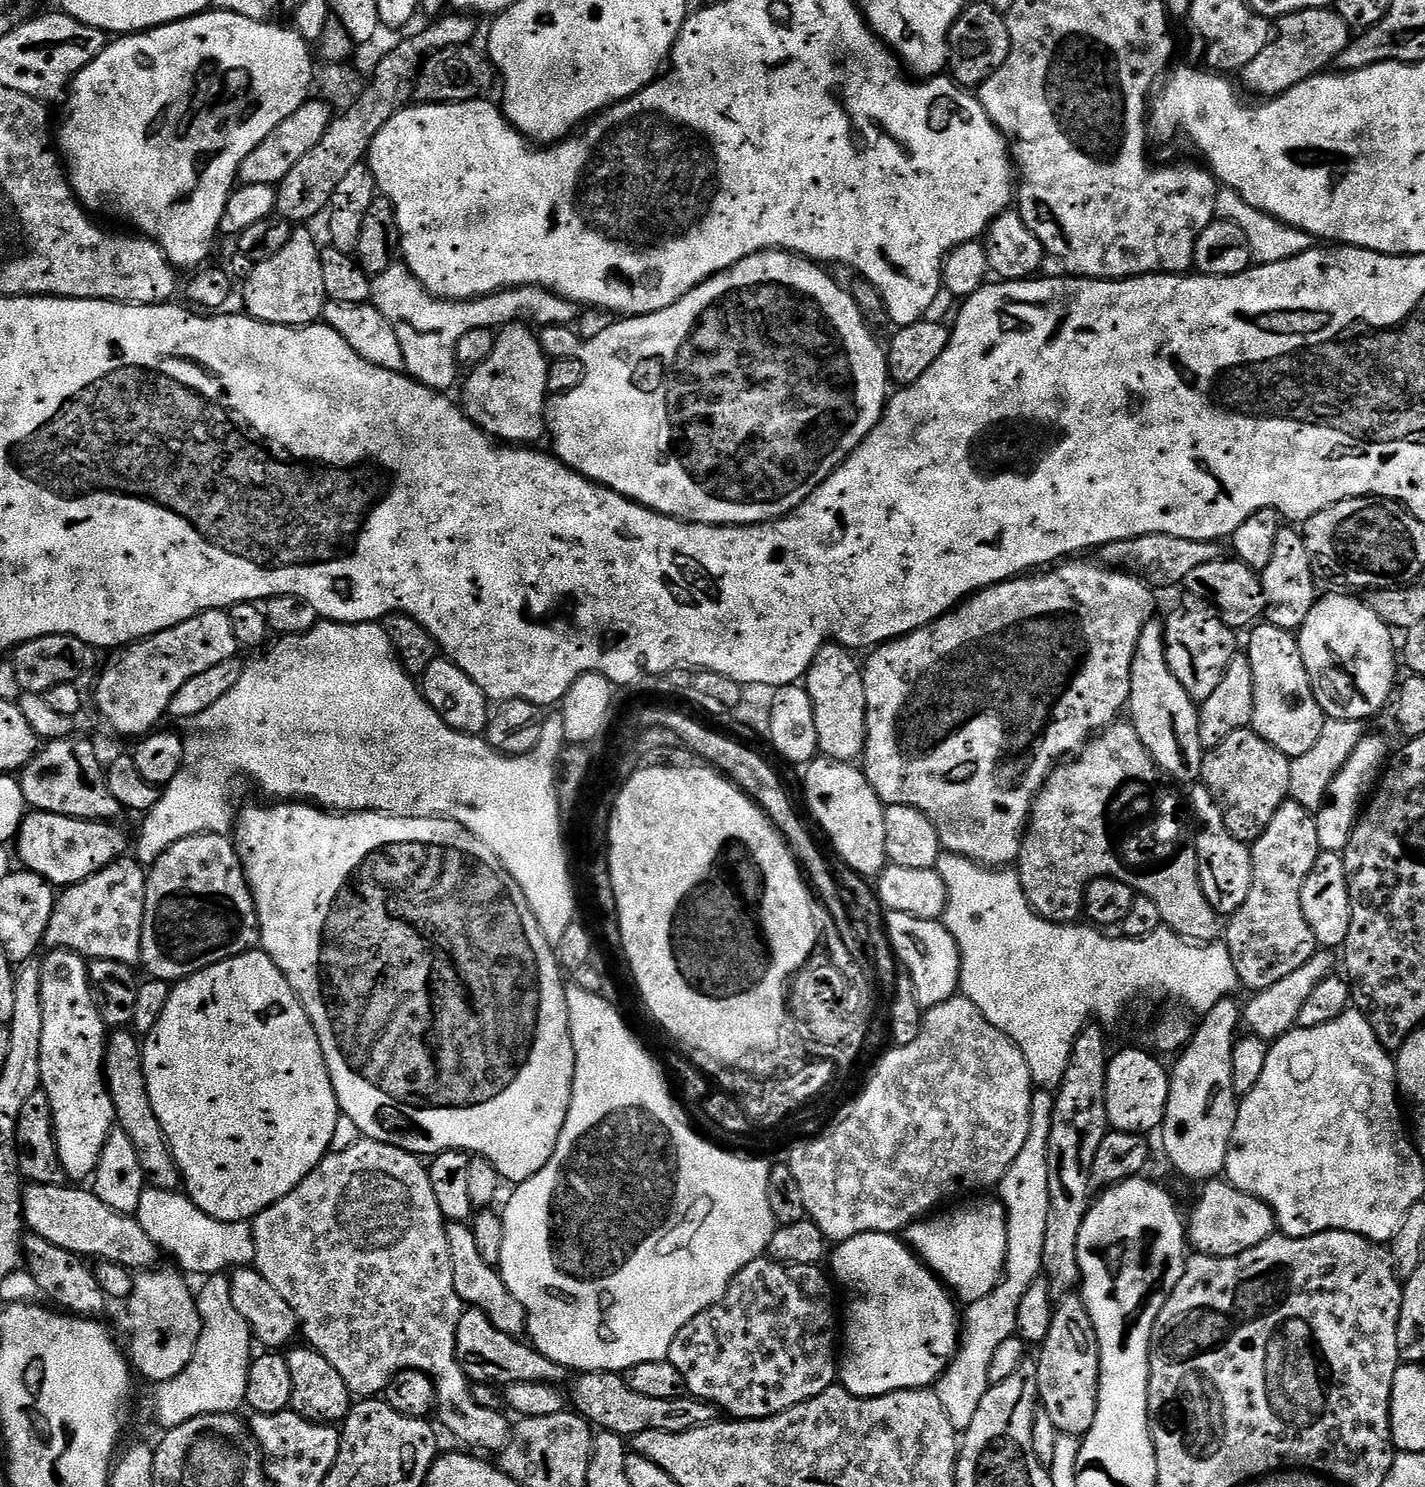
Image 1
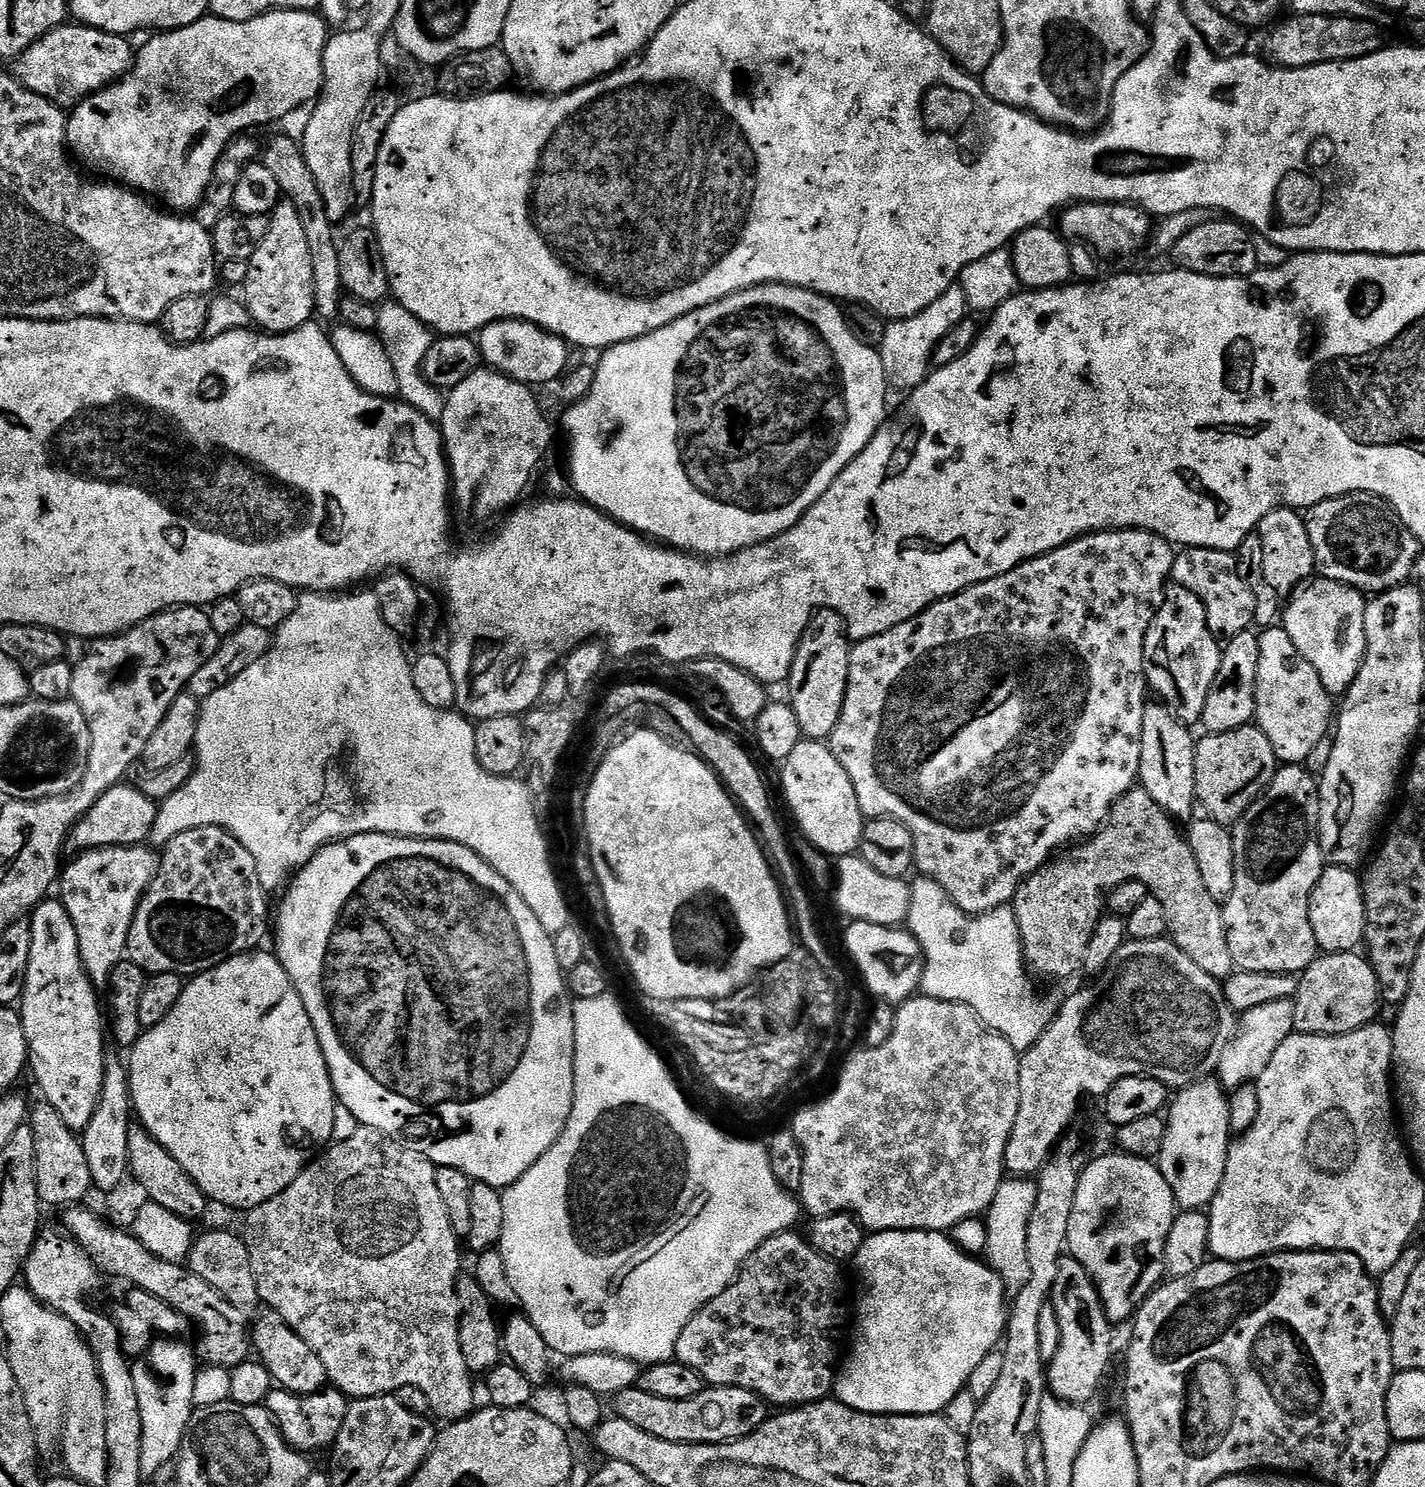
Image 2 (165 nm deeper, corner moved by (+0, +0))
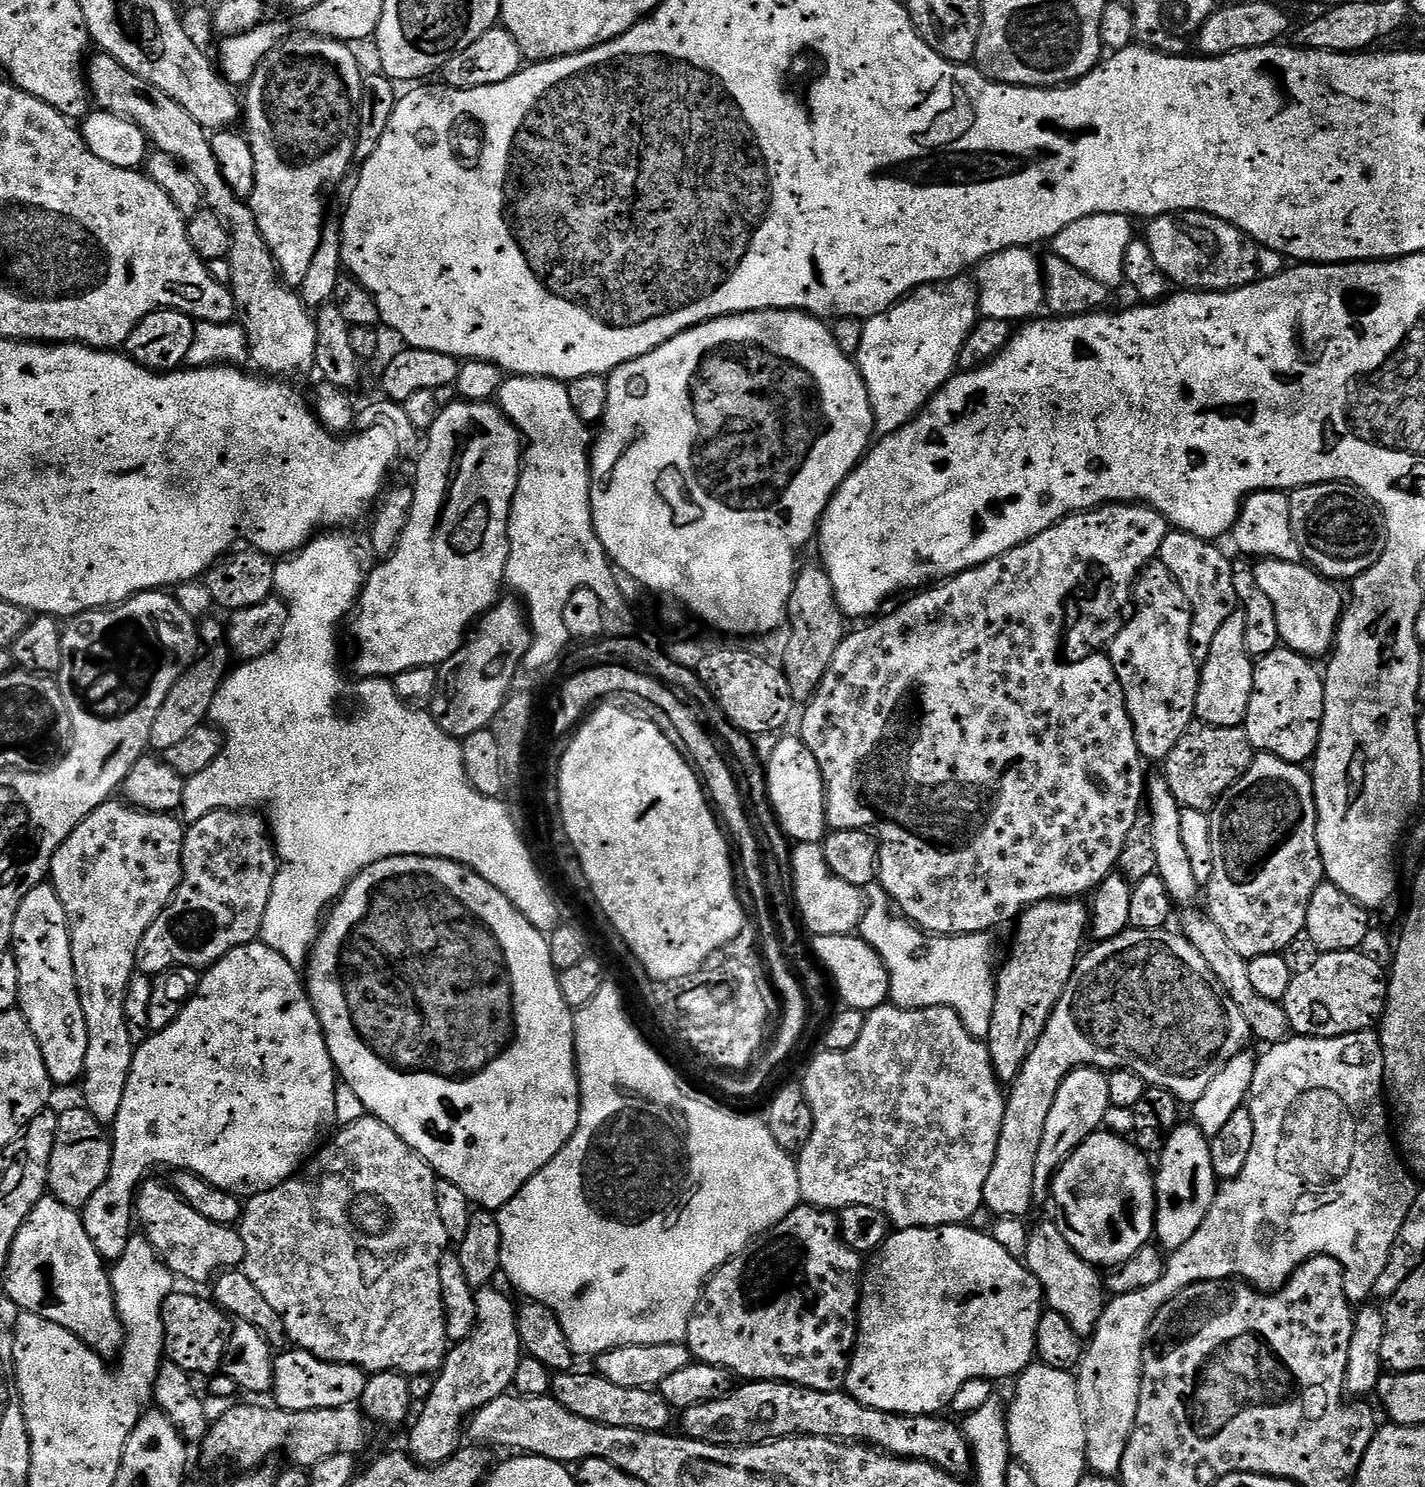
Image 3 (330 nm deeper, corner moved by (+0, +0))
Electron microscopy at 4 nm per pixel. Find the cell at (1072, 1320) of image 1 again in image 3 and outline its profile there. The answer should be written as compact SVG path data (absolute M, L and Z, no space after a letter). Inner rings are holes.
M1048 1220L1042 1221L1041 1224L1033 1223L1022 1260L1032 1271L1034 1278L1040 1280L1047 1307L1062 1314L1062 1318L1066 1318L1066 1322L1074 1326L1074 1330L1081 1338L1091 1337L1104 1313L1106 1303L1104 1281L1101 1273L1093 1265L1086 1263L1072 1249L1070 1242L1066 1242L1063 1227L1059 1223L1051 1224Z

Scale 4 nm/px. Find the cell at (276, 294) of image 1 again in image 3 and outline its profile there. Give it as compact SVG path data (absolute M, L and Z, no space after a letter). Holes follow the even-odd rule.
M299 34L300 36L289 35L281 39L276 45L276 49L256 67L256 73L246 85L248 93L242 96L242 124L248 127L246 139L248 145L252 147L254 158L254 190L250 197L250 207L258 230L274 258L277 270L280 271L280 278L293 290L299 290L302 282L305 281L309 272L310 262L313 261L314 254L318 251L320 239L326 225L324 219L324 184L336 184L348 172L348 167L354 164L356 155L354 146L356 145L356 127L360 125L360 103L362 102L362 90L364 89L365 73L355 61L354 54L351 53L349 45L343 40L331 40L328 36L313 36L311 34Z

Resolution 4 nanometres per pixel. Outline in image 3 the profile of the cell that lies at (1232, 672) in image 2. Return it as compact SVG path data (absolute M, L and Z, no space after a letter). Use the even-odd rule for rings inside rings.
M1237 610L1222 622L1210 654L1200 669L1200 685L1196 699L1196 720L1215 728L1238 728L1246 718L1250 706L1250 694L1254 686L1254 658L1246 650L1246 618L1243 611Z

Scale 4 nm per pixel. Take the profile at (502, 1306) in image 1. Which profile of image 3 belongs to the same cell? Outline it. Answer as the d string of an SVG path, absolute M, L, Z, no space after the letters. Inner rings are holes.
M589 1370L585 1376L576 1376L572 1372L561 1372L553 1375L550 1395L570 1414L598 1422L602 1426L622 1426L626 1430L663 1433L668 1423L673 1423L674 1409L660 1397L659 1391L651 1388L626 1390L626 1386L614 1386L606 1382L595 1371Z

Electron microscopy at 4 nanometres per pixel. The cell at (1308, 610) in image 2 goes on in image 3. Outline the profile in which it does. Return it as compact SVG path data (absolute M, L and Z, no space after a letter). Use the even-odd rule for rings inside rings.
M1260 560L1255 565L1255 570L1258 586L1262 586L1266 598L1274 602L1281 641L1309 658L1327 657L1333 651L1336 630L1344 615L1345 593L1343 596L1329 577L1320 575L1315 568L1304 562L1295 564L1281 560Z

